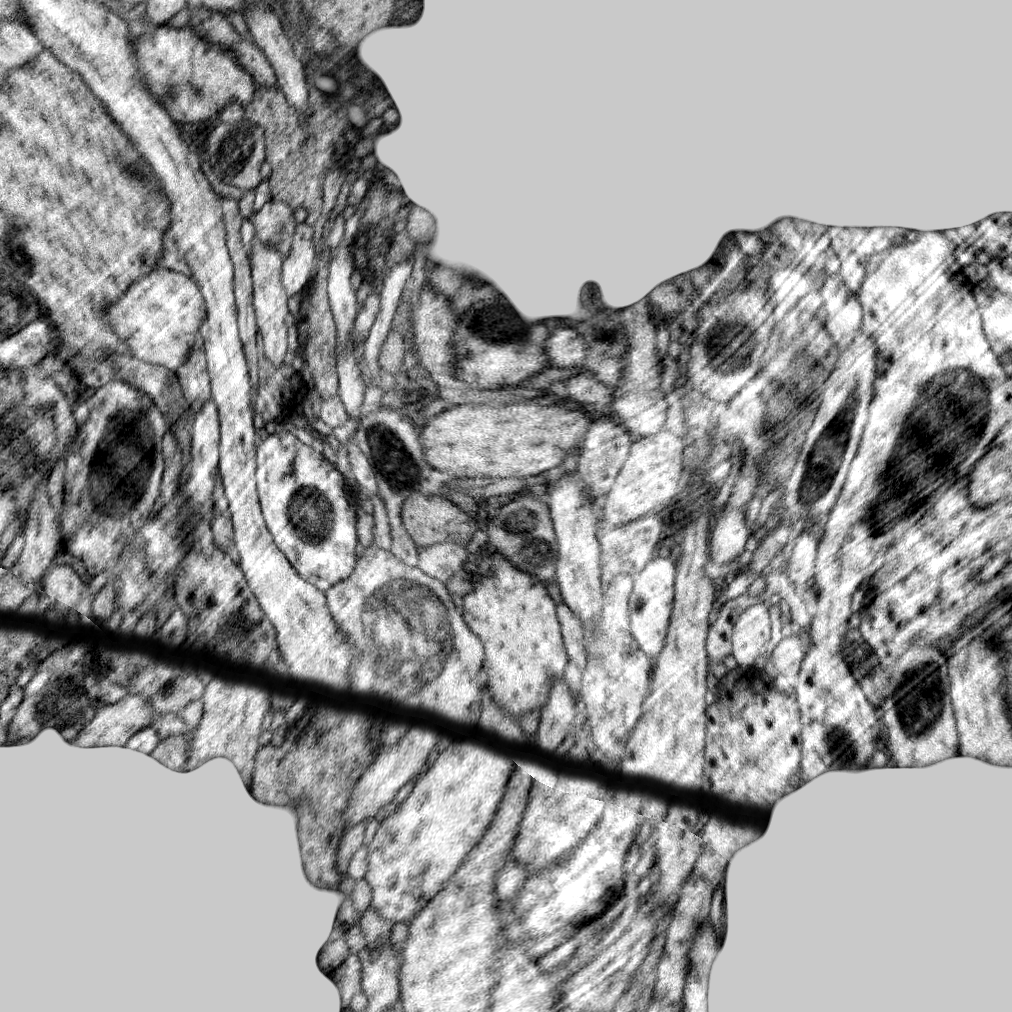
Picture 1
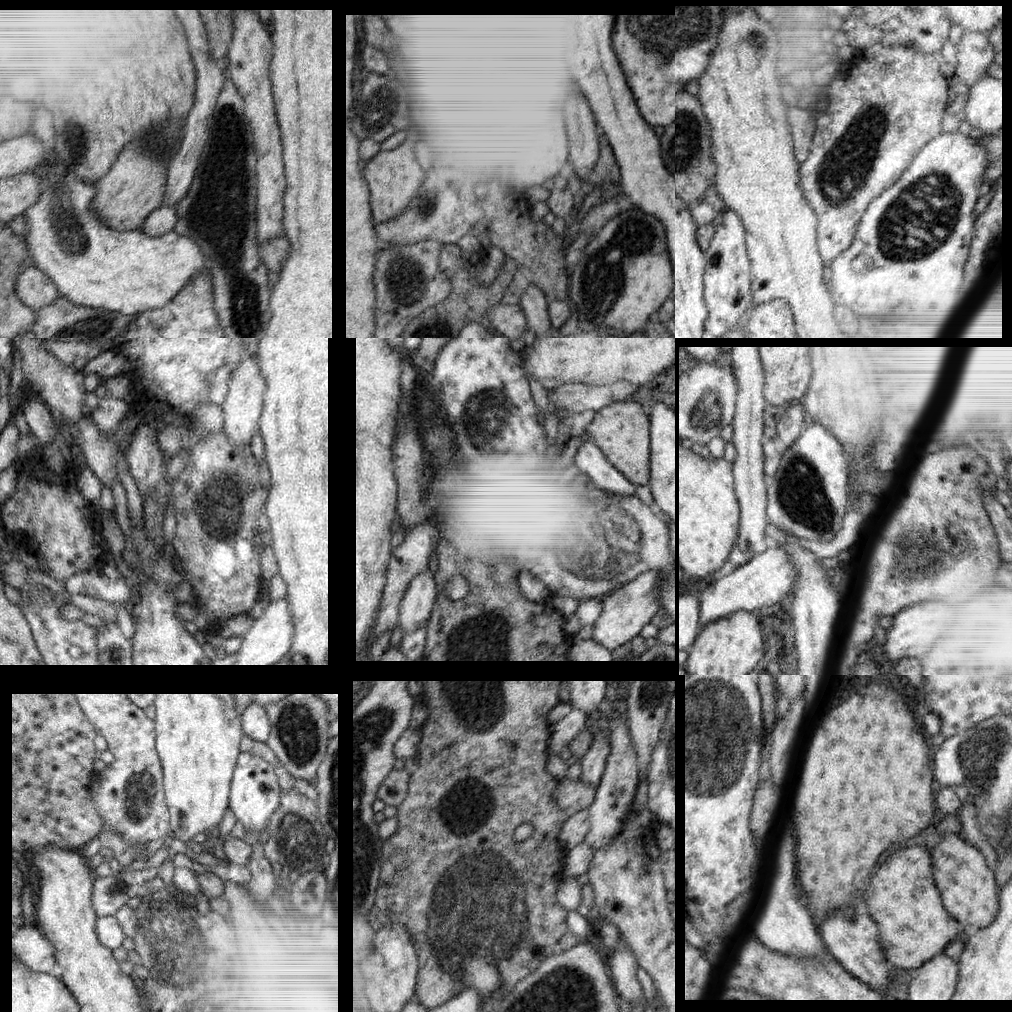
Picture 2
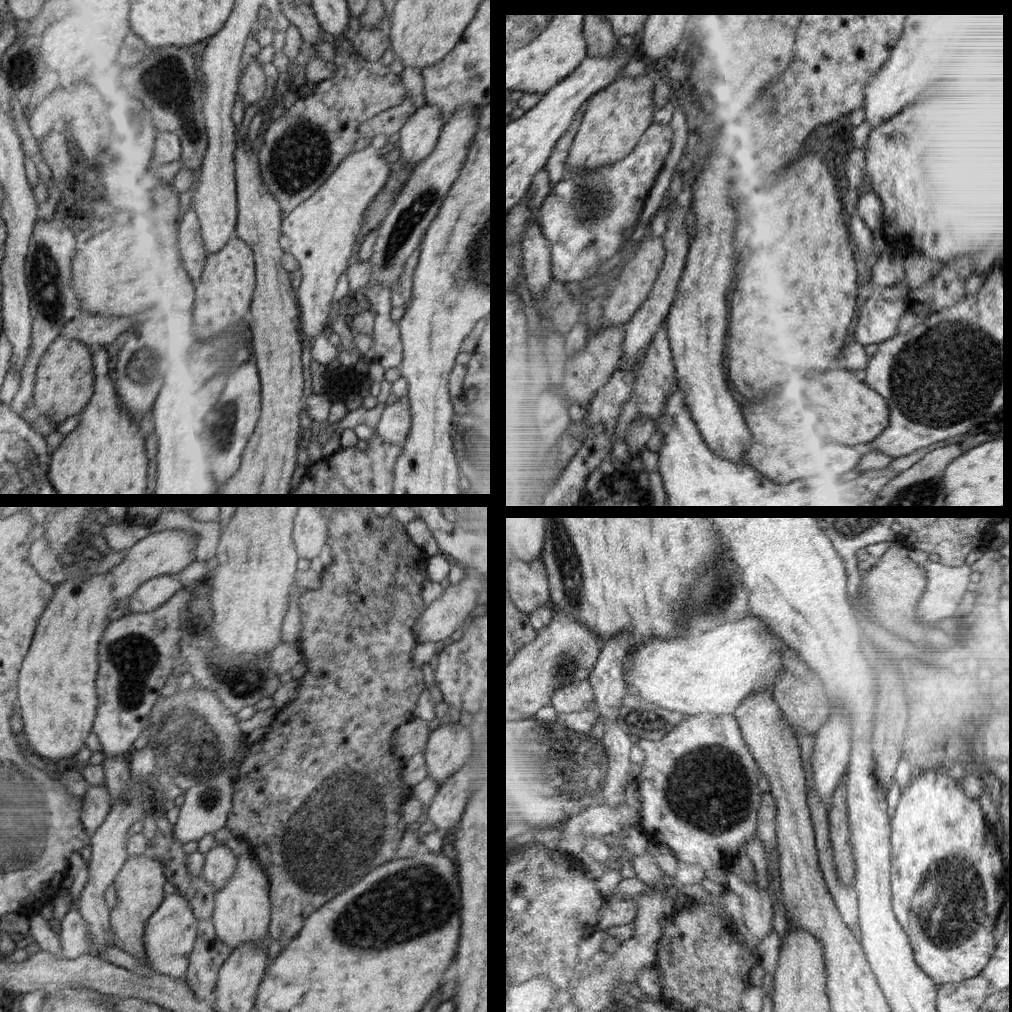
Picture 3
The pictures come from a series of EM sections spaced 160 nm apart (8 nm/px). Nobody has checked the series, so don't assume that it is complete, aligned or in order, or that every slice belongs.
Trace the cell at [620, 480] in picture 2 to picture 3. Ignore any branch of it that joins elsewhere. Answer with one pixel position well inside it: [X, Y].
[20, 212]

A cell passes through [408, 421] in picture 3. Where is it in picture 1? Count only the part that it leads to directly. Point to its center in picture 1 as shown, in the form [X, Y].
[788, 659]

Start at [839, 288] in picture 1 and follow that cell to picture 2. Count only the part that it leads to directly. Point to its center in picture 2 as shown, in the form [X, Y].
[991, 103]

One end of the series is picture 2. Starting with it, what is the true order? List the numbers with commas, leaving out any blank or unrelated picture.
2, 3, 1

